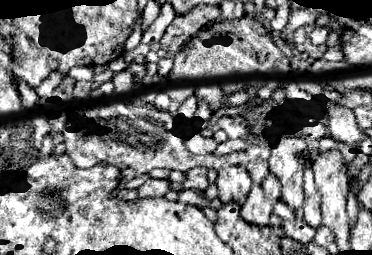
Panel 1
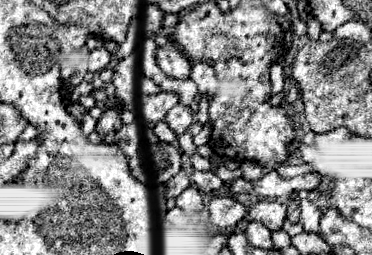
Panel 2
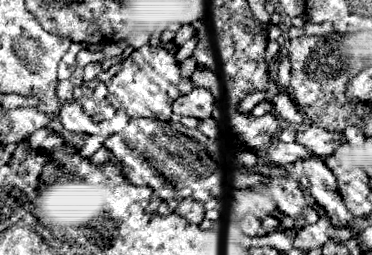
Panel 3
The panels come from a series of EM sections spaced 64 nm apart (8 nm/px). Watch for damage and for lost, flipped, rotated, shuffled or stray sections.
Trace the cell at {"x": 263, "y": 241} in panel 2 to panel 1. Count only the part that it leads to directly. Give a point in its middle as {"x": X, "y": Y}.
{"x": 258, "y": 209}

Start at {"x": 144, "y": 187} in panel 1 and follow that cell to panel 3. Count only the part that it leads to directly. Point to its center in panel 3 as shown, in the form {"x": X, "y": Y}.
{"x": 193, "y": 210}

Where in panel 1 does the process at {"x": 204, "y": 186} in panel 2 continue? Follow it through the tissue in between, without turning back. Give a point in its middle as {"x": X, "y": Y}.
{"x": 195, "y": 144}

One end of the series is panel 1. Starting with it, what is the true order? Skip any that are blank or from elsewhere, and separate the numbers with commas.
1, 3, 2

